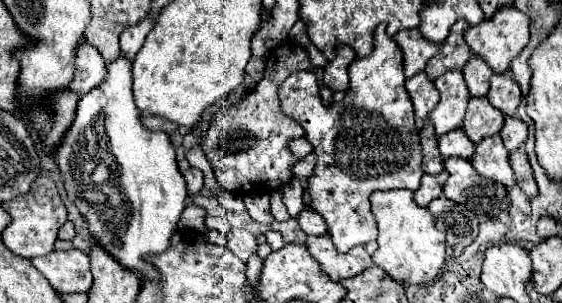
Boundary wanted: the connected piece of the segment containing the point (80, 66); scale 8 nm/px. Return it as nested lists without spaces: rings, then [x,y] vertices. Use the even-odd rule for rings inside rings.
[[[86,38],[82,42],[78,42],[74,68],[76,68],[74,80],[70,82],[70,88],[74,92],[78,92],[80,96],[84,96],[90,88],[96,88],[98,84],[102,84],[106,78],[104,60],[102,60],[100,52],[88,44]]]

